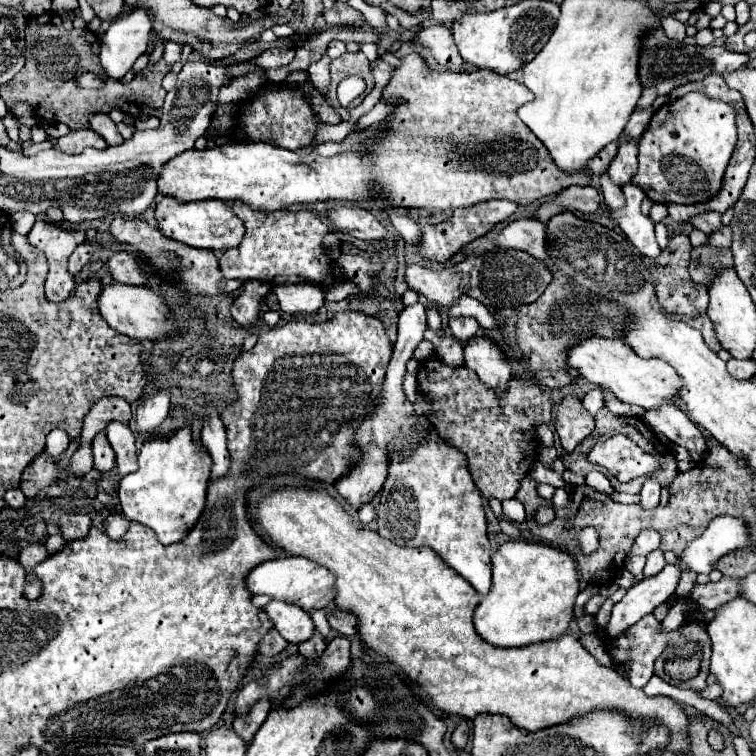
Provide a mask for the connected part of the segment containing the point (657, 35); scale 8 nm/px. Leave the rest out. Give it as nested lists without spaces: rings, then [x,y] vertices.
[[[652,30],[644,36],[642,40],[642,54],[640,54],[640,82],[644,88],[654,86],[658,90],[658,94],[668,94],[672,88],[688,84],[688,82],[696,82],[702,80],[704,76],[708,76],[712,70],[718,74],[724,74],[728,70],[736,70],[740,66],[744,66],[750,60],[748,54],[740,54],[740,52],[730,52],[726,48],[718,48],[718,46],[686,46],[682,42],[670,40],[664,30]]]

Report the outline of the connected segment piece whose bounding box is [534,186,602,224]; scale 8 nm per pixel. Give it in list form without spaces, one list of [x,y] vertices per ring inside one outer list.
[[[572,186],[572,188],[566,188],[564,192],[560,192],[552,202],[542,204],[534,216],[546,224],[554,214],[562,212],[564,208],[578,210],[578,212],[596,212],[600,202],[602,202],[602,198],[594,186],[584,186],[584,188]]]

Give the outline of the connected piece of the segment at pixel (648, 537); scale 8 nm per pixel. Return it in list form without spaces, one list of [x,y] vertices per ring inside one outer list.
[[[644,530],[644,532],[634,540],[634,544],[632,544],[632,548],[630,548],[630,554],[634,554],[634,556],[646,556],[646,554],[650,554],[652,550],[658,548],[658,538],[656,538],[656,542],[654,542],[652,532],[654,532],[654,530]]]

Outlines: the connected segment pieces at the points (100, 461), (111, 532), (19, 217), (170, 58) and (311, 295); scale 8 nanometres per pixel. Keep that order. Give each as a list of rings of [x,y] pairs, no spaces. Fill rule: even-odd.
[[[98,434],[94,438],[92,450],[94,450],[94,468],[98,472],[112,472],[116,466],[116,456],[114,456],[112,446],[108,444],[106,434]]]
[[[112,514],[112,516],[108,516],[108,518],[104,520],[104,526],[106,526],[106,534],[108,534],[112,540],[120,540],[120,538],[124,536],[124,532],[128,530],[130,522],[128,522],[124,516],[120,516],[120,514]]]
[[[28,212],[26,214],[14,214],[12,216],[12,226],[14,226],[16,232],[28,234],[32,230],[32,226],[34,226],[34,220],[36,220],[36,216],[28,214]]]
[[[167,41],[165,43],[162,59],[164,60],[164,62],[166,62],[166,64],[174,64],[180,60],[181,52],[181,45],[172,41]]]
[[[304,282],[296,286],[274,286],[272,292],[286,314],[314,314],[324,304],[324,292],[320,286],[304,286]]]

